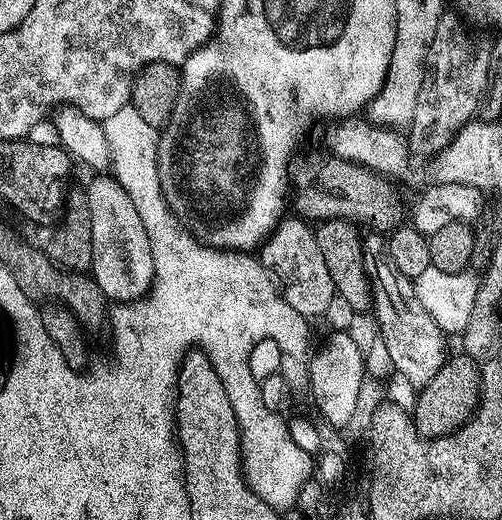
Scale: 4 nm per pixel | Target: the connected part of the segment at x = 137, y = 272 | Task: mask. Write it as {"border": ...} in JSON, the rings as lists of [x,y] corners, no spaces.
{"border":[[[94,176],[85,191],[88,212],[92,212],[92,264],[89,273],[96,284],[100,284],[107,299],[133,301],[149,290],[154,282],[152,244],[148,232],[144,232],[144,220],[140,220],[132,196],[128,196],[112,176]]]}

